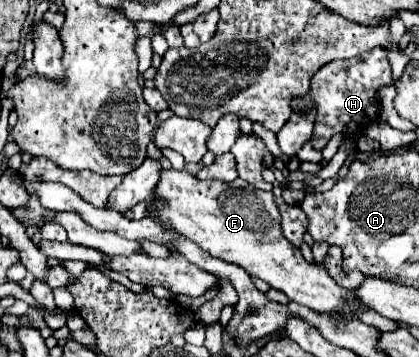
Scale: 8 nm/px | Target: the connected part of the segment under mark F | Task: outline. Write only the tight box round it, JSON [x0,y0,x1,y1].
[153,169,369,321]

